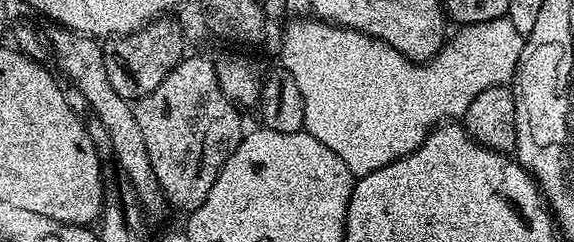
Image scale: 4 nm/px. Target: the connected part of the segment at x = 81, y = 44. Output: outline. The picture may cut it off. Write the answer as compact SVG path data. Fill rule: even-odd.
M54 25L49 29L51 31L48 31L48 42L53 62L58 62L59 69L78 86L79 93L86 98L87 105L94 110L93 114L102 122L104 129L108 129L110 151L118 158L119 165L126 170L126 175L130 178L130 183L134 186L134 191L138 194L143 209L150 215L158 215L162 210L167 210L166 197L162 194L160 185L156 181L156 173L152 173L152 165L148 161L148 148L144 145L144 136L140 134L140 125L136 125L131 100L120 97L120 93L116 93L116 89L112 89L112 81L108 81L108 69L104 69L104 57L102 56L103 44L98 44L101 42L93 35L82 35L78 31L70 31L67 27Z

